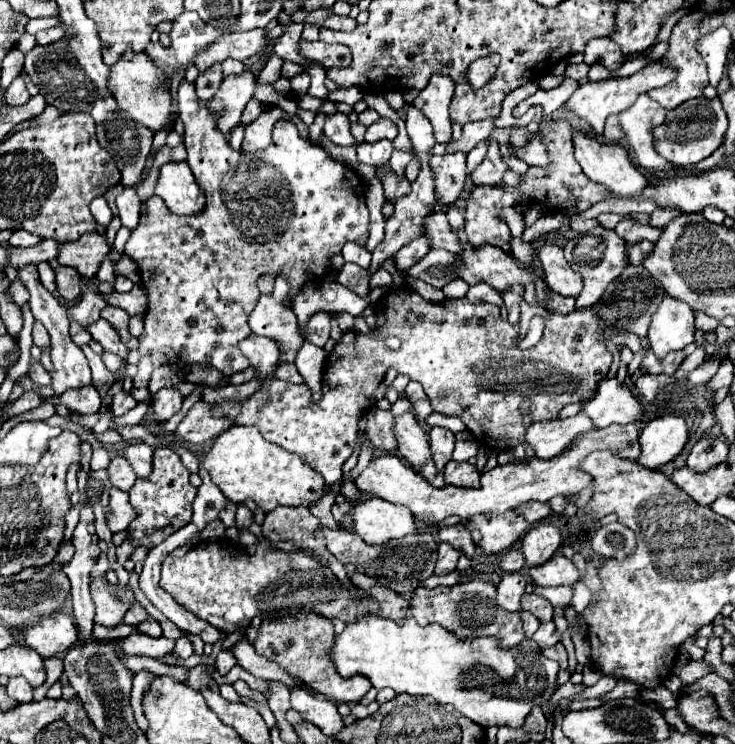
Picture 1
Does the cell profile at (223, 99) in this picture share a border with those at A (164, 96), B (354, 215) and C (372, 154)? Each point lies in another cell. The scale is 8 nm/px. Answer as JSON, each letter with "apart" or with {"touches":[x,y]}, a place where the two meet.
{"A":"apart","B":{"touches":[216,121]},"C":"apart"}

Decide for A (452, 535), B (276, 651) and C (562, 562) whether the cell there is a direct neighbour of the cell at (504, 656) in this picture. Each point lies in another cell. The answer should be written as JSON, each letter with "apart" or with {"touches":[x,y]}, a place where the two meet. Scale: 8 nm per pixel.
{"A":"apart","B":{"touches":[339,672]},"C":"apart"}

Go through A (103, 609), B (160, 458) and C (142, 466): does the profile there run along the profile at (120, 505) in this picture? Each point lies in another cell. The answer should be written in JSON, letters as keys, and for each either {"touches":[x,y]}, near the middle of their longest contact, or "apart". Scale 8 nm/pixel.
{"A":"apart","B":{"touches":[132,508]},"C":"apart"}

